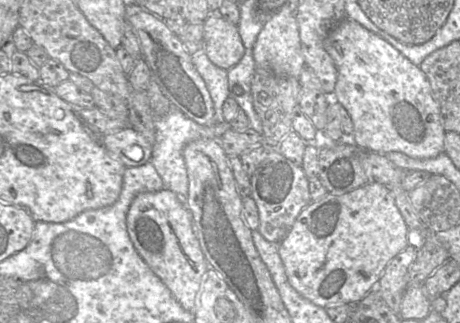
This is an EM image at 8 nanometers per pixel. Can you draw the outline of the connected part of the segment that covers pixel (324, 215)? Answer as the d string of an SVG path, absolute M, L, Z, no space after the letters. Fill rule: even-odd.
M368 183L341 195L326 194L307 205L297 217L278 251L290 285L320 307L356 304L375 286L388 262L408 246L407 227L395 199L385 185Z

